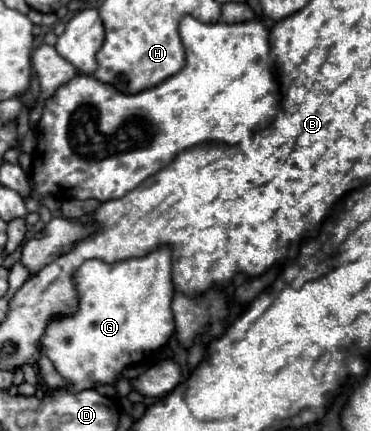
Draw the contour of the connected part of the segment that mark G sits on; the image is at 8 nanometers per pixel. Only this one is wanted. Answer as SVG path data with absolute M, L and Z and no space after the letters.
M161 245L143 257L105 263L101 259L89 259L73 271L73 285L77 289L77 311L73 315L59 315L49 321L41 345L47 357L63 379L71 383L69 391L81 391L93 387L93 383L113 383L121 371L135 361L143 359L143 351L157 351L173 335L173 279L171 279L171 247Z

